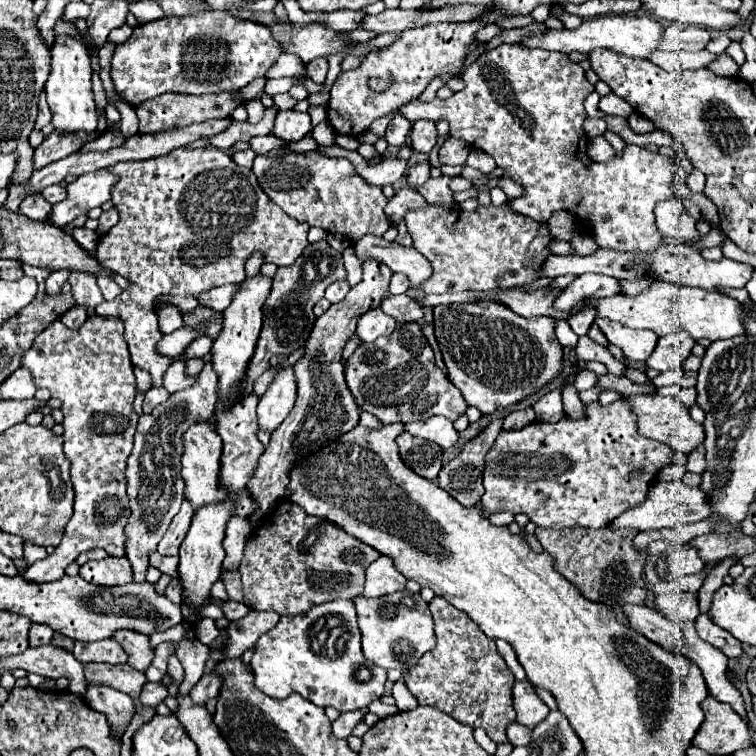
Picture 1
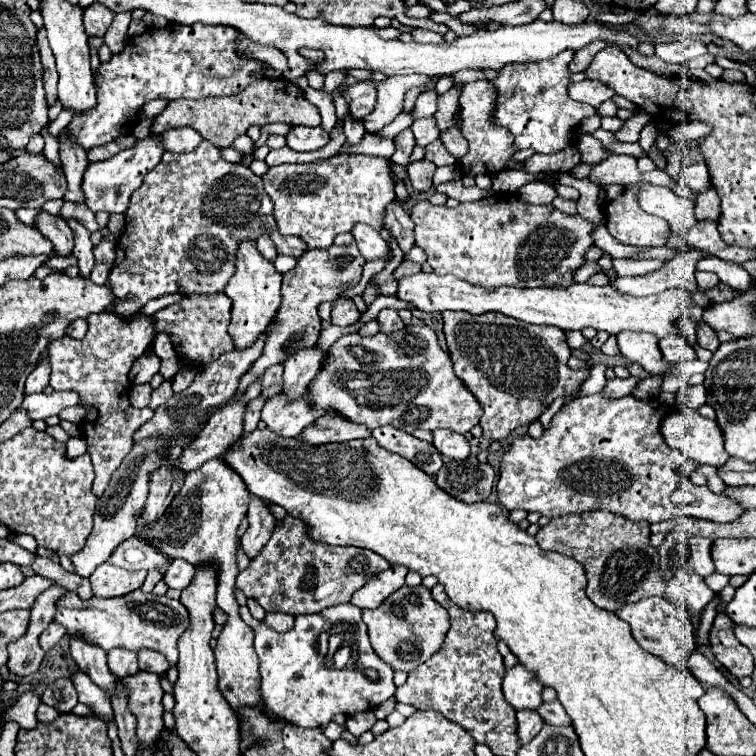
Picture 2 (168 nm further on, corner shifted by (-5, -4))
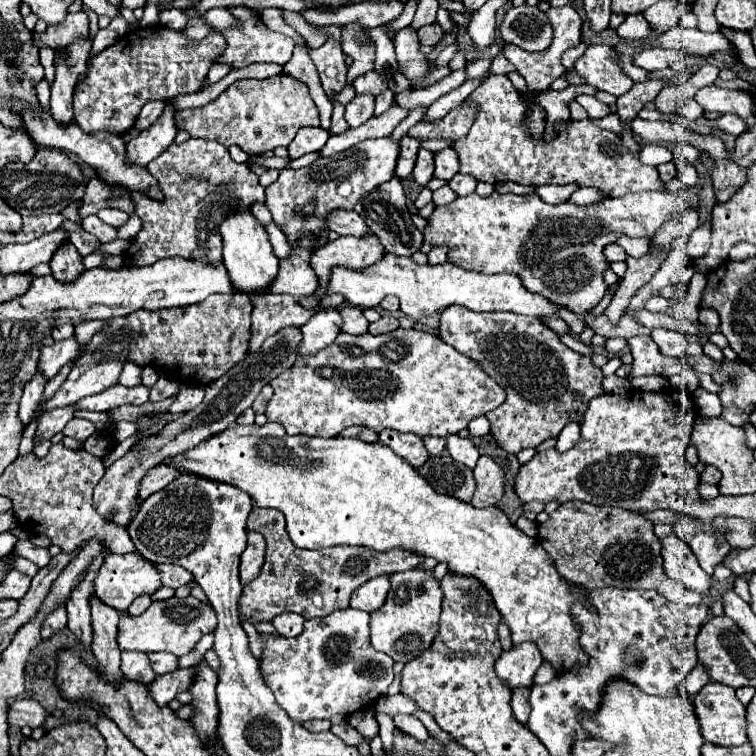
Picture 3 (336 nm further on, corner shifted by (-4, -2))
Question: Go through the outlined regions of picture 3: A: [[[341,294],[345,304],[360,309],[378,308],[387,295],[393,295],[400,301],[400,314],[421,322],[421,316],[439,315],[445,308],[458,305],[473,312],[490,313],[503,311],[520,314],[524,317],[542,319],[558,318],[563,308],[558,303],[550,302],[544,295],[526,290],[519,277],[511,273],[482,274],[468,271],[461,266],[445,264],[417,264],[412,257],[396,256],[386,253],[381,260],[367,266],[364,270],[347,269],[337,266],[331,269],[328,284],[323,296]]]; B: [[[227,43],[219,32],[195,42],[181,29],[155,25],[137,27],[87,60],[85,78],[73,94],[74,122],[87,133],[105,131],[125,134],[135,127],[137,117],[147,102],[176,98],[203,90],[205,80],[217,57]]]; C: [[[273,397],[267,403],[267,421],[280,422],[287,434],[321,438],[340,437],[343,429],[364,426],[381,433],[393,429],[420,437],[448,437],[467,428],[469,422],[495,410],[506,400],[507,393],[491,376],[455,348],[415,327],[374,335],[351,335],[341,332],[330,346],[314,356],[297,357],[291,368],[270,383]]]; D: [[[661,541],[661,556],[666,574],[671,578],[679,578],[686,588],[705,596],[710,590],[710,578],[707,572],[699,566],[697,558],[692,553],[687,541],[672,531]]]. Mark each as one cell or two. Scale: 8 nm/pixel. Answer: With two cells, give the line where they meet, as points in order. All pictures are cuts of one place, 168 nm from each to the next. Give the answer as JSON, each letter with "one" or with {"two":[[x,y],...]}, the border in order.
{"A":"one","B":"one","C":"one","D":"one"}

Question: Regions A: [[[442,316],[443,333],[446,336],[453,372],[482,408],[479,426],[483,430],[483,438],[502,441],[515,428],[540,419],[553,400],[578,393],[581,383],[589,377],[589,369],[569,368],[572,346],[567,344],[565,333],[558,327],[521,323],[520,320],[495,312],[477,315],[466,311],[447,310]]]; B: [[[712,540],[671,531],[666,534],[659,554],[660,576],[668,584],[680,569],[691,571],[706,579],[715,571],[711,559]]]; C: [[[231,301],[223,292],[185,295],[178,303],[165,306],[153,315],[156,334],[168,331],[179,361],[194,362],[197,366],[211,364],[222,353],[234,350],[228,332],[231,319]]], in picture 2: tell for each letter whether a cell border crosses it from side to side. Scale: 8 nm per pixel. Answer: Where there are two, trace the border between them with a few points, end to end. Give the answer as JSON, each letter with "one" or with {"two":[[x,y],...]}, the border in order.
{"A":"one","B":"one","C":"one"}

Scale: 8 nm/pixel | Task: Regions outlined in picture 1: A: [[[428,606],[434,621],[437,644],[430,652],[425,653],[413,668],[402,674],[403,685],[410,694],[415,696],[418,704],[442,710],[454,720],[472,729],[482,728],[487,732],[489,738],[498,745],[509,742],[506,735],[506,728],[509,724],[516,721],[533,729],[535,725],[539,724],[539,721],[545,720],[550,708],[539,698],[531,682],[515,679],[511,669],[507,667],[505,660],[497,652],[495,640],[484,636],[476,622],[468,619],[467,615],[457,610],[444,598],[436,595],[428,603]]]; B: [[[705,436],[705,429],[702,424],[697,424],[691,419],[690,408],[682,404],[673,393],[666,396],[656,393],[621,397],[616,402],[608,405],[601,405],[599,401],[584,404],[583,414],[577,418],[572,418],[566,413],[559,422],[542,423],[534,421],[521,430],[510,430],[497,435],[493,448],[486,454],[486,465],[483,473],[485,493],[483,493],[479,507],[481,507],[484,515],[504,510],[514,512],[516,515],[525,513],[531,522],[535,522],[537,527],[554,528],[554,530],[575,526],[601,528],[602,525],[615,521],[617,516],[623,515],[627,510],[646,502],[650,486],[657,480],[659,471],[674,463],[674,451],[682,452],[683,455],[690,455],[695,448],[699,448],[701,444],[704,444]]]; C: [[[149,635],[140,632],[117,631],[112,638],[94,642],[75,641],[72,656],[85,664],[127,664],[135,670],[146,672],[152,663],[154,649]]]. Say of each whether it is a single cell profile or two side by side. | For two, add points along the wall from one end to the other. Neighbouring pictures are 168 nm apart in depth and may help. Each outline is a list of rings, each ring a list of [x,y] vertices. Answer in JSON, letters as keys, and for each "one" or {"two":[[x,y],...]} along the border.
{"A":{"two":[[516,679],[512,683],[510,690],[511,704],[516,720]]},"B":{"two":[[625,398],[636,415],[637,430],[646,437],[666,443],[673,451]]},"C":{"two":[[114,637],[126,653],[127,663]]}}

